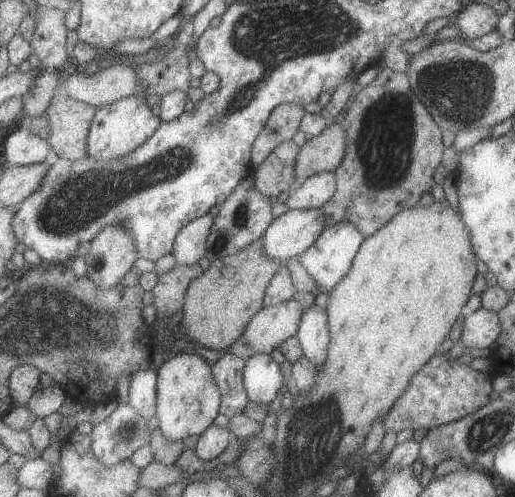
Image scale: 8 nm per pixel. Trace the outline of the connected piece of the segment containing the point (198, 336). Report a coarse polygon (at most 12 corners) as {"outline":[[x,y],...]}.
{"outline":[[260,238],[190,285],[189,340],[229,352],[284,260]]}

